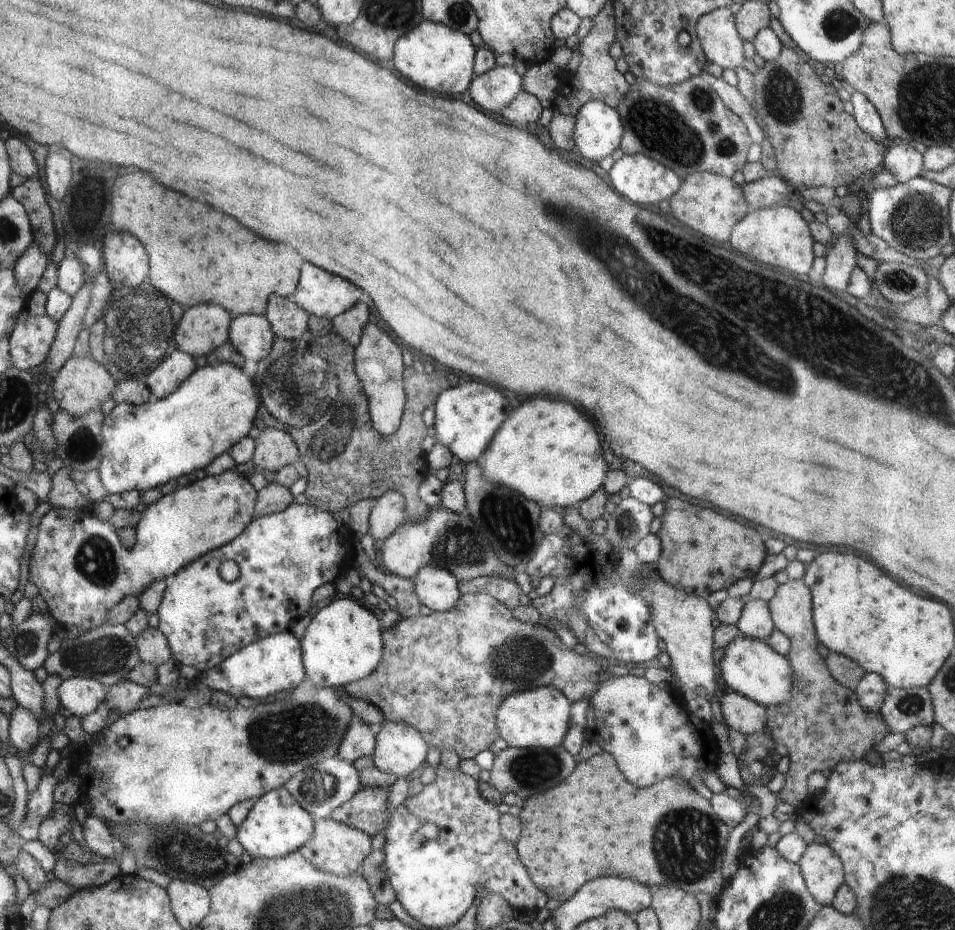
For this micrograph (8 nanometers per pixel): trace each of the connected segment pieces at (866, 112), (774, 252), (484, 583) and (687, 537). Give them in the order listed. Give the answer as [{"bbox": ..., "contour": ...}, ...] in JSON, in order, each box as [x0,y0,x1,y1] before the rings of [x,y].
[{"bbox":[850,91,887,142],"contour":[[[855,91],[851,94],[850,102],[852,102],[852,106],[854,107],[853,115],[858,121],[859,128],[867,132],[868,136],[887,142],[887,128],[883,124],[882,117],[876,110],[875,105],[868,100],[868,97]]]},{"bbox":[727,205,814,274],"contour":[[[774,205],[753,210],[737,222],[727,244],[736,248],[736,252],[740,252],[742,256],[748,256],[750,260],[794,274],[808,274],[814,260],[814,239],[798,211],[785,205]]]},{"bbox":[459,576,520,609],"contour":[[[492,576],[472,578],[472,580],[459,580],[459,589],[462,594],[487,594],[496,597],[496,600],[503,602],[509,609],[520,605],[520,586],[511,579]]]},{"bbox":[656,498,764,600],"contour":[[[666,498],[664,516],[661,516],[662,529],[658,532],[663,542],[663,554],[656,562],[660,576],[672,584],[676,590],[686,590],[688,594],[706,600],[716,590],[728,590],[740,578],[751,578],[764,564],[764,542],[760,534],[740,522],[726,518],[720,512],[698,508],[690,504],[690,530],[688,530],[688,502],[678,498]]]}]

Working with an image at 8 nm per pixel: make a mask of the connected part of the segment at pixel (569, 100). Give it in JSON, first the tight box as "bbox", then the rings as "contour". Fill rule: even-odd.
{"bbox":[554,1,631,117],"contour":[[[609,1],[603,10],[592,18],[591,31],[585,36],[581,46],[584,59],[578,64],[576,72],[560,69],[560,74],[558,74],[560,86],[554,101],[555,112],[575,117],[582,107],[591,101],[604,101],[604,104],[617,109],[618,104],[624,100],[624,96],[631,91],[631,85],[616,68],[616,60],[610,53],[612,43],[616,41],[616,26],[615,6]]]}

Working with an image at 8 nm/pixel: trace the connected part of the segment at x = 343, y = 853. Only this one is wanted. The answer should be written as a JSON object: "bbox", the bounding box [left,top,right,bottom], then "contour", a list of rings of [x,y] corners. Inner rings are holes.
{"bbox":[299,816,372,876],"contour":[[[330,816],[326,819],[316,820],[312,839],[304,847],[300,847],[299,851],[316,868],[338,876],[348,876],[348,874],[354,874],[354,870],[364,862],[364,858],[370,854],[372,849],[372,840],[368,833],[352,828],[348,824],[342,824]]]}

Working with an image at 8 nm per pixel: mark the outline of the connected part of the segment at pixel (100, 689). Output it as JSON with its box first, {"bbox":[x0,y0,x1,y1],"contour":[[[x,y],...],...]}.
{"bbox":[58,677,109,719],"contour":[[[76,677],[63,681],[58,694],[62,709],[83,719],[107,702],[109,691],[98,679]]]}

